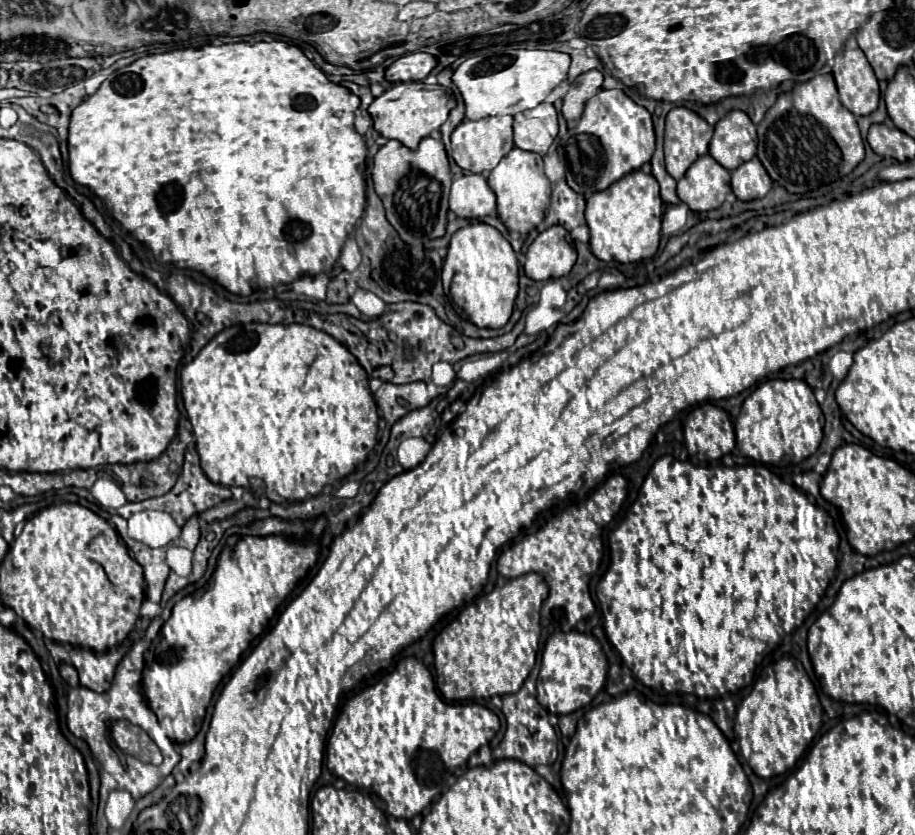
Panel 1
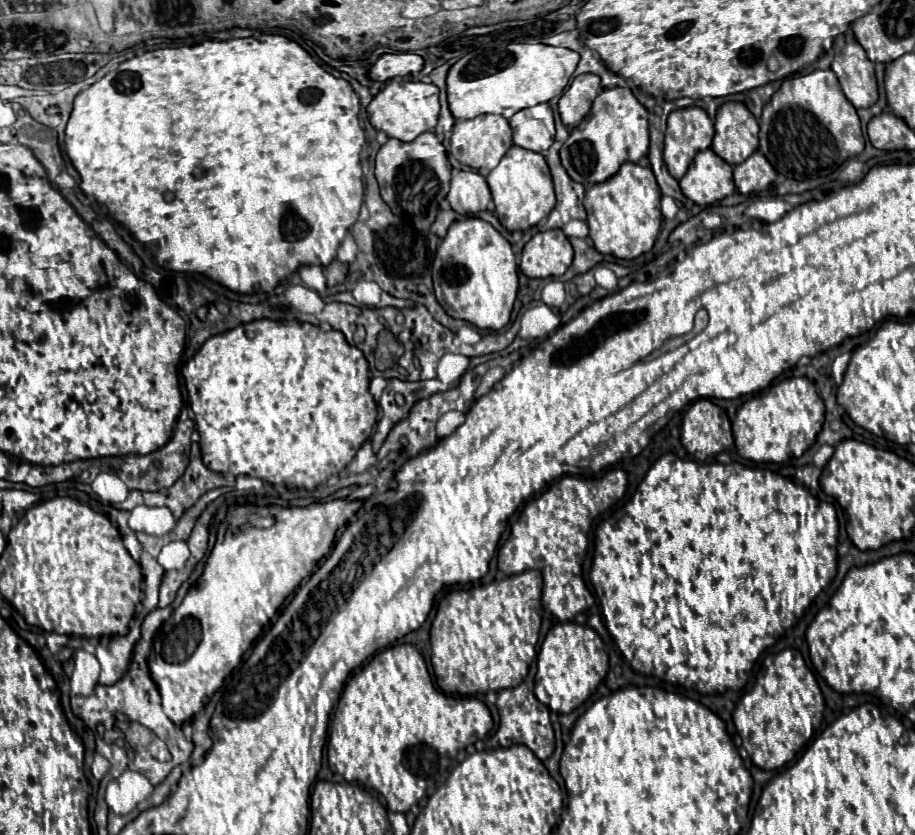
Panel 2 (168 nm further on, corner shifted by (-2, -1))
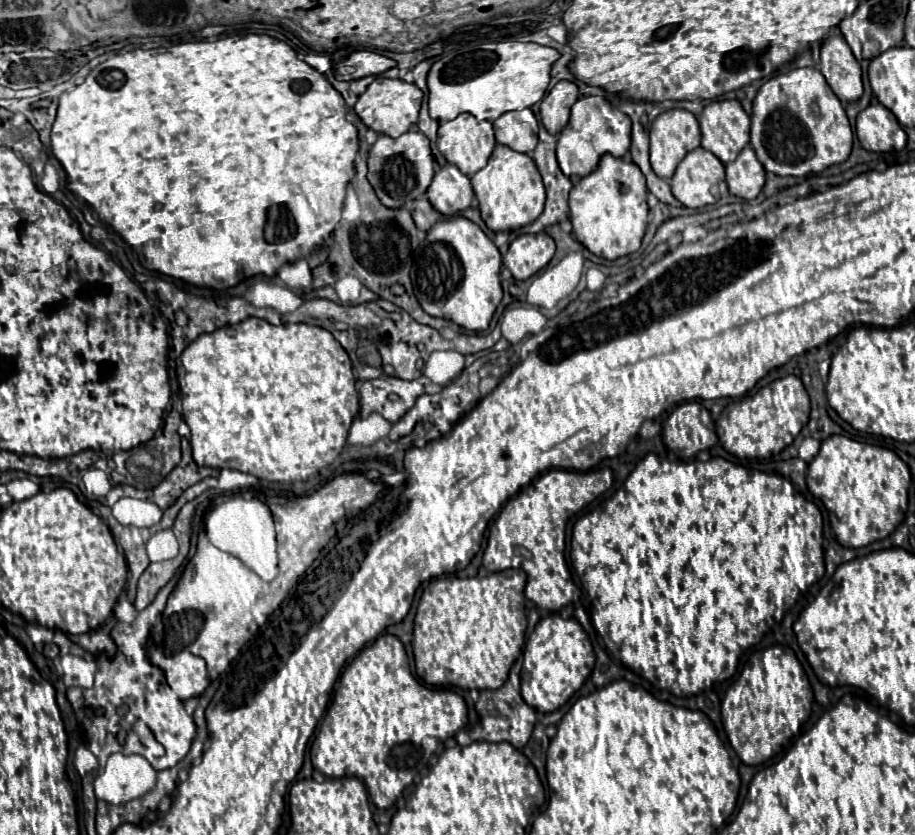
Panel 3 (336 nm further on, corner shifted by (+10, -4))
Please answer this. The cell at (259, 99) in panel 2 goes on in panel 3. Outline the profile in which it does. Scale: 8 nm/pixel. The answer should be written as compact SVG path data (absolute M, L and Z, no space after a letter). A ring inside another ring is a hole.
M270 35L228 37L214 43L194 41L172 45L170 49L136 49L120 53L94 67L84 83L60 95L58 115L52 125L52 153L68 175L68 189L86 199L104 223L118 231L126 243L152 262L148 269L198 287L230 289L254 275L274 277L280 265L310 257L338 225L358 153L358 133L356 127L348 123L346 115L346 103L330 81L300 61L292 47Z

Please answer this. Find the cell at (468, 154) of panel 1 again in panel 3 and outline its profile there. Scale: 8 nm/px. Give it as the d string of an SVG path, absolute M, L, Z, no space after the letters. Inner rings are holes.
M462 113L452 121L440 123L436 145L448 163L472 177L486 167L496 139L490 121L478 121L474 115Z

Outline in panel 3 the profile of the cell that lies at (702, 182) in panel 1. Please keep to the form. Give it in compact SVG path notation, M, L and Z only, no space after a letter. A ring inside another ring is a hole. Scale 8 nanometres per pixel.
M690 151L670 179L672 195L690 209L702 209L720 201L724 193L724 165L710 151Z

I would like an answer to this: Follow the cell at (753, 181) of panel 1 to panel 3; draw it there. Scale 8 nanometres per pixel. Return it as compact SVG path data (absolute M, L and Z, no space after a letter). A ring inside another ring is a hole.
M744 147L736 161L726 163L726 183L732 195L740 199L756 199L764 187L766 171L762 163L756 159L752 147Z

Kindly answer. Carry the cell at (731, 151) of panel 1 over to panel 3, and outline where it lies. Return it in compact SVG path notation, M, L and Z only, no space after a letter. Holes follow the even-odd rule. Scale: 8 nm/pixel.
M712 101L700 115L702 147L730 163L750 141L750 117L738 101Z

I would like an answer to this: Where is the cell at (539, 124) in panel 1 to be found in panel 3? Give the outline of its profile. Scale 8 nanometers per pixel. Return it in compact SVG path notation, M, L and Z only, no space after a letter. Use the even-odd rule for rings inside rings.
M532 109L508 111L494 121L496 141L518 153L530 153L538 143L538 121Z

